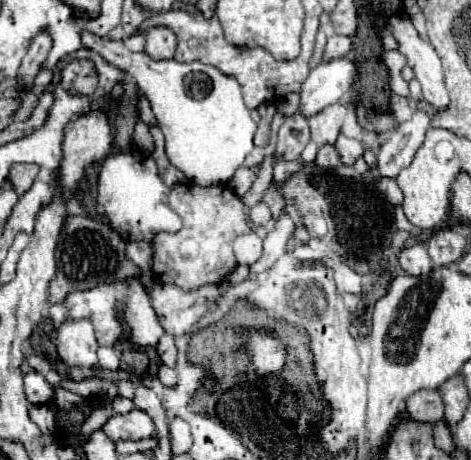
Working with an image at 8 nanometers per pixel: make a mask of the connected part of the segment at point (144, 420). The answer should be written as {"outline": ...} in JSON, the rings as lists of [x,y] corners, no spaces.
{"outline":[[[130,410],[126,414],[116,414],[102,428],[114,442],[120,440],[142,440],[156,434],[156,426],[152,418],[144,410]]]}

